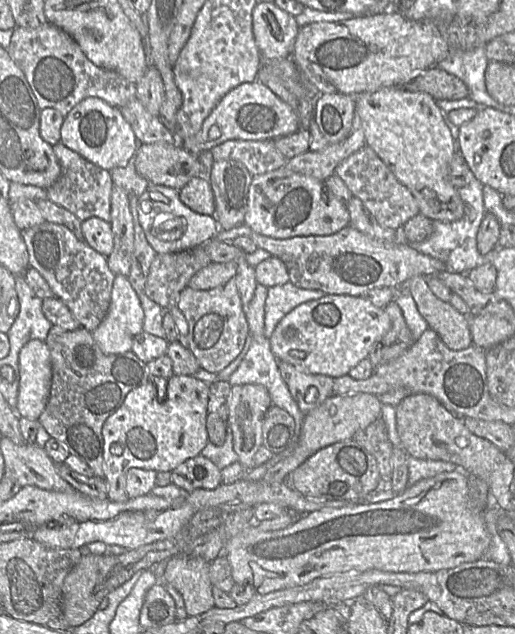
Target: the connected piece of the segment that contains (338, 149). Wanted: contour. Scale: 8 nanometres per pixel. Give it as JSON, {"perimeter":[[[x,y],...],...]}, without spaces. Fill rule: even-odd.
{"perimeter":[[[354,114],[348,136],[339,143],[328,144],[319,151],[306,151],[287,161],[285,168],[324,181],[348,156],[366,145],[364,130],[358,115]]]}

